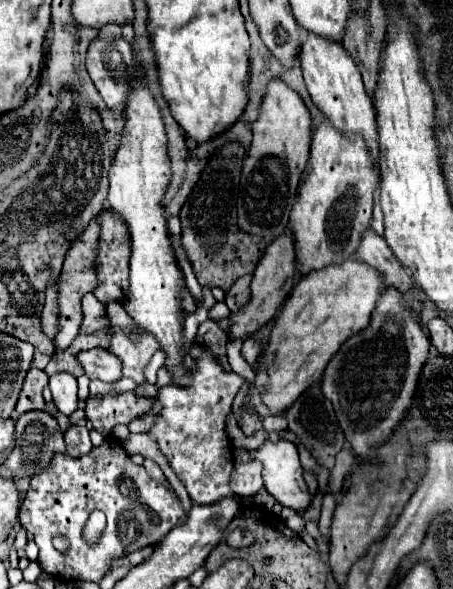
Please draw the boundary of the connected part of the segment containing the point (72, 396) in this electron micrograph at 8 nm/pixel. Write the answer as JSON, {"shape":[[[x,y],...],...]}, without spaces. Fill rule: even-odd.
{"shape":[[[67,372],[53,374],[49,378],[49,388],[53,392],[53,404],[65,416],[71,416],[77,410],[77,380]]]}

